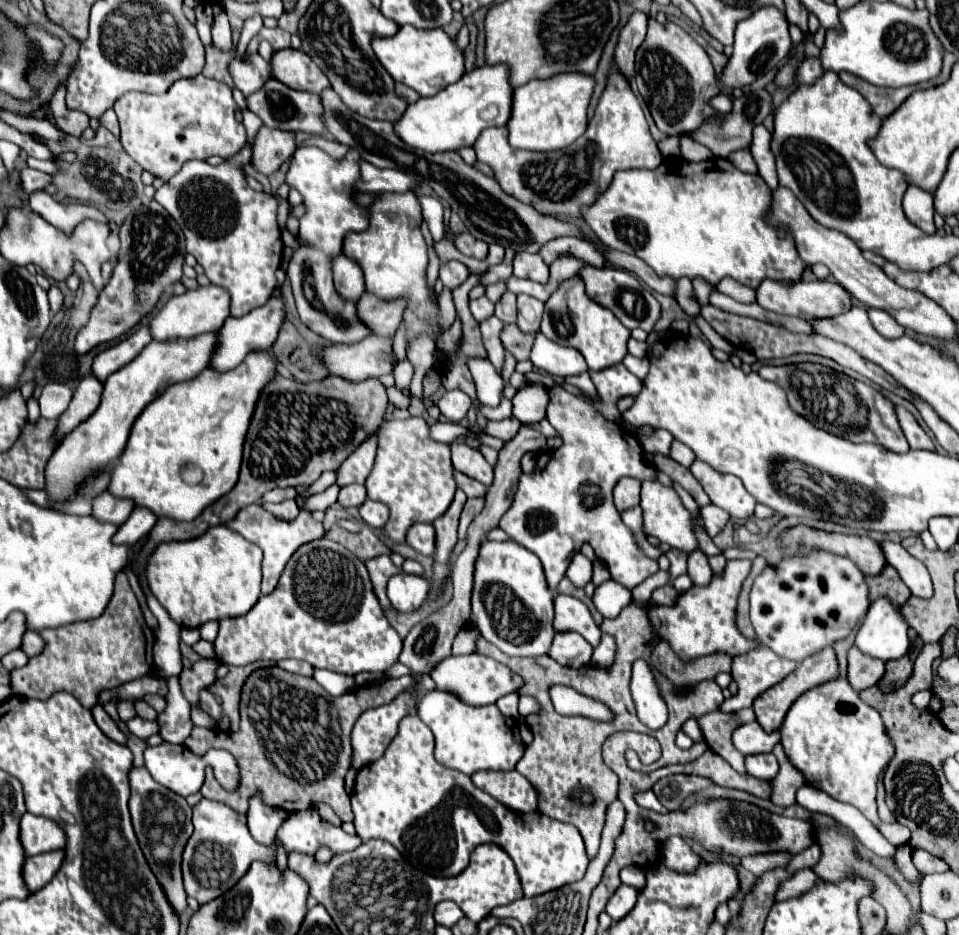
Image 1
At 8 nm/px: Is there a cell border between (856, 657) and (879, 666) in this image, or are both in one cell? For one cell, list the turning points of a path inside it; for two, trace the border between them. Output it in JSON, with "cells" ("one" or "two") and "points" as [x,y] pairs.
{"cells":"one","points":[[868,662]]}

